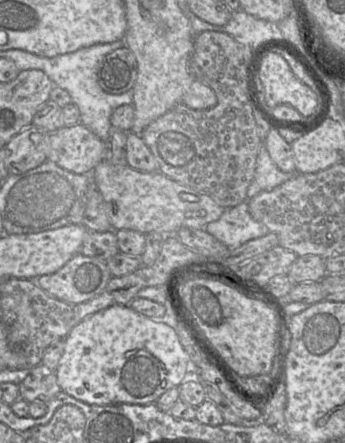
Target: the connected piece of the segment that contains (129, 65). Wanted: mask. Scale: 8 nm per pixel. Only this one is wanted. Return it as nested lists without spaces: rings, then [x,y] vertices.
[[[124,46],[107,54],[98,67],[100,87],[113,95],[133,89],[137,79],[137,62],[132,51]]]

